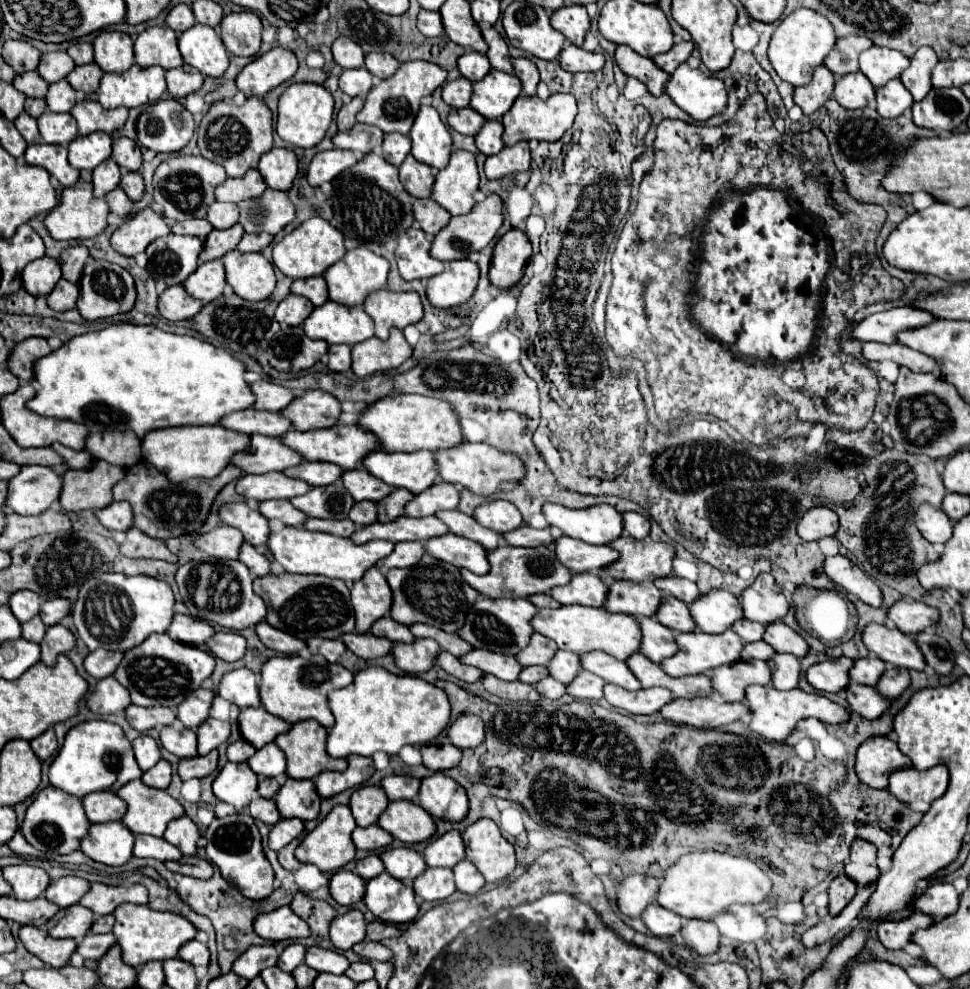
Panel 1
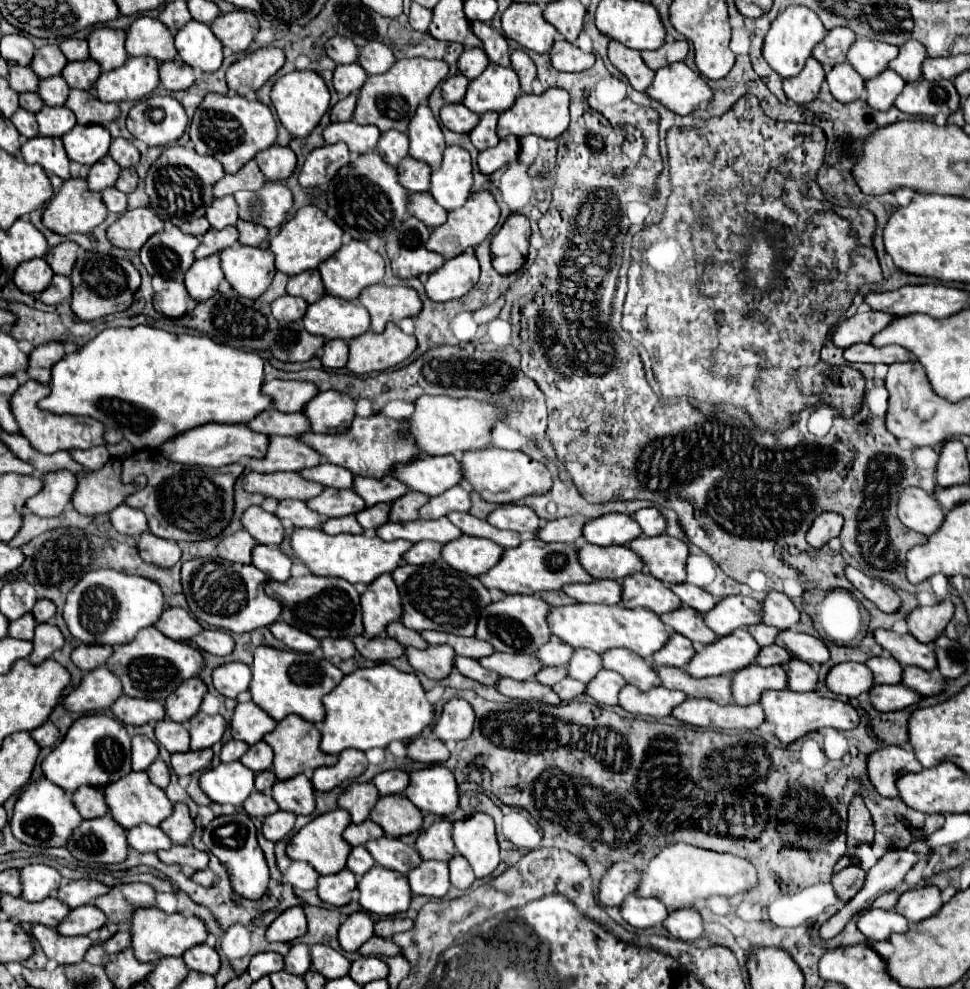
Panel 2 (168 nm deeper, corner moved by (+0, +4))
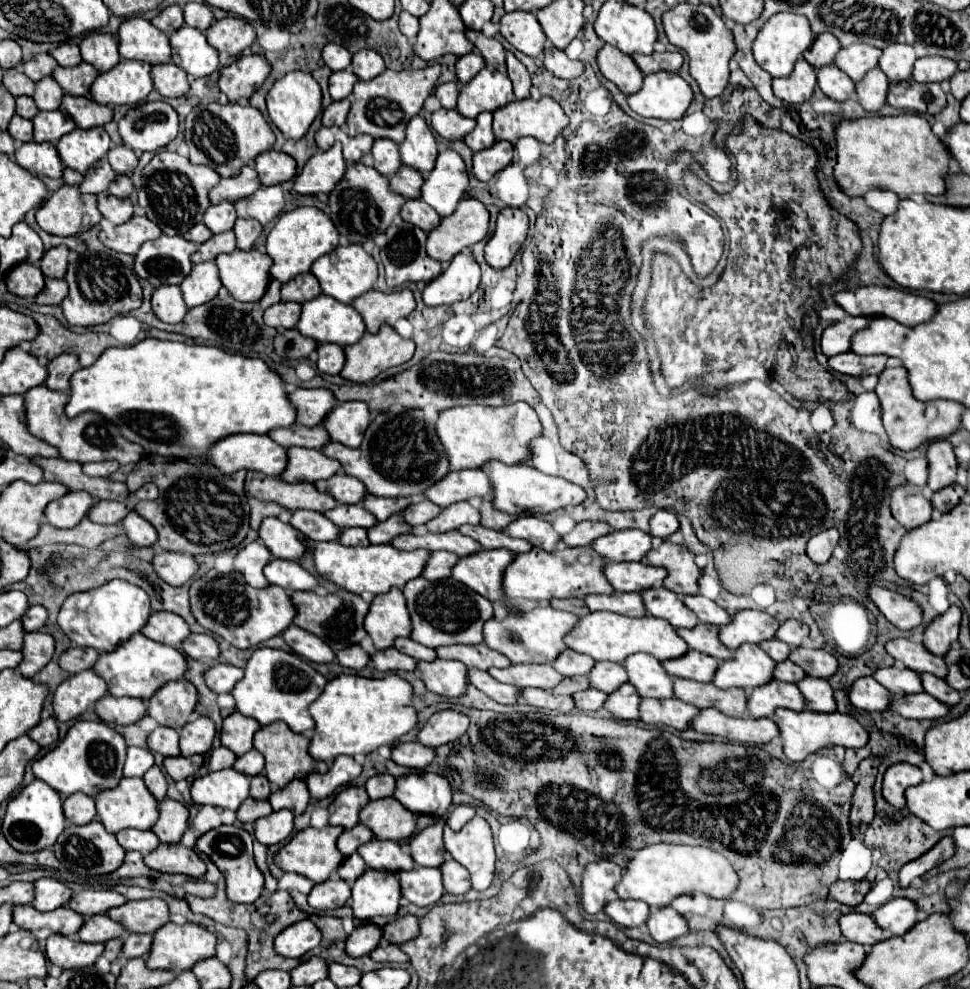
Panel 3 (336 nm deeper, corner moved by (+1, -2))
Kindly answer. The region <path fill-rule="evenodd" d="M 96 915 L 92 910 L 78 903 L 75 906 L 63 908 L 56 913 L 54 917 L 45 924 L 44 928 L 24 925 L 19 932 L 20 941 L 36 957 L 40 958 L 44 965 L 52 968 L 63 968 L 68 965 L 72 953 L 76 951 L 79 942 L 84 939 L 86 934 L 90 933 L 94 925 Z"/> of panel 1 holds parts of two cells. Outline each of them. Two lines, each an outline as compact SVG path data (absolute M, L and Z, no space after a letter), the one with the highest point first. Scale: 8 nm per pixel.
M78 903L59 910L44 928L49 936L56 939L72 938L79 943L86 934L90 933L95 917L92 910Z
M24 925L19 931L19 938L24 947L40 958L44 965L52 968L67 966L72 953L79 945L76 939L56 939L49 936L45 928L37 926Z

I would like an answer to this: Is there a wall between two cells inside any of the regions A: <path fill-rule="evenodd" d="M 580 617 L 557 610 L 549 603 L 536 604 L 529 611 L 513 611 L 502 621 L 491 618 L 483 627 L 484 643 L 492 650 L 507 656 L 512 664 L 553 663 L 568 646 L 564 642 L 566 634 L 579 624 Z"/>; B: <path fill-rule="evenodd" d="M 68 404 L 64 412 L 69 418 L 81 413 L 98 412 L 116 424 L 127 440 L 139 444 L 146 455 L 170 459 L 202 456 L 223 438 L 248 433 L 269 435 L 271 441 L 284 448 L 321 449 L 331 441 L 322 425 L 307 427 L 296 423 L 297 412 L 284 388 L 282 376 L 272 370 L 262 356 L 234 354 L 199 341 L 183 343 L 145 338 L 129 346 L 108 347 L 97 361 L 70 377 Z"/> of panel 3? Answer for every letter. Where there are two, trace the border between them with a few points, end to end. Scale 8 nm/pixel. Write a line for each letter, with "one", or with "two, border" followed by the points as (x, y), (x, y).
A: one
B: two, border (295, 423), (286, 427), (272, 429), (268, 434)

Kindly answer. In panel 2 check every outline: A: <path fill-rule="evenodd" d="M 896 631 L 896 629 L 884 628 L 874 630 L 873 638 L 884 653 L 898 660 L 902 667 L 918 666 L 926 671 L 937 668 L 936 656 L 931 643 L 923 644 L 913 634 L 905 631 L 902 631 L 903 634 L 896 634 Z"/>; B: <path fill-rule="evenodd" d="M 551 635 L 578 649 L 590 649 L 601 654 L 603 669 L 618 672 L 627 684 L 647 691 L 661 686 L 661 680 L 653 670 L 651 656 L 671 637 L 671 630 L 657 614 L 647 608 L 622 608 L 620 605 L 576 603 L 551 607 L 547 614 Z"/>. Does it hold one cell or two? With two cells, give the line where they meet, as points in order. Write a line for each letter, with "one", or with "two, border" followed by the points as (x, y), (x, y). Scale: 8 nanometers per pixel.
A: one
B: two, border (601, 654), (606, 649), (618, 647), (629, 649), (649, 660)

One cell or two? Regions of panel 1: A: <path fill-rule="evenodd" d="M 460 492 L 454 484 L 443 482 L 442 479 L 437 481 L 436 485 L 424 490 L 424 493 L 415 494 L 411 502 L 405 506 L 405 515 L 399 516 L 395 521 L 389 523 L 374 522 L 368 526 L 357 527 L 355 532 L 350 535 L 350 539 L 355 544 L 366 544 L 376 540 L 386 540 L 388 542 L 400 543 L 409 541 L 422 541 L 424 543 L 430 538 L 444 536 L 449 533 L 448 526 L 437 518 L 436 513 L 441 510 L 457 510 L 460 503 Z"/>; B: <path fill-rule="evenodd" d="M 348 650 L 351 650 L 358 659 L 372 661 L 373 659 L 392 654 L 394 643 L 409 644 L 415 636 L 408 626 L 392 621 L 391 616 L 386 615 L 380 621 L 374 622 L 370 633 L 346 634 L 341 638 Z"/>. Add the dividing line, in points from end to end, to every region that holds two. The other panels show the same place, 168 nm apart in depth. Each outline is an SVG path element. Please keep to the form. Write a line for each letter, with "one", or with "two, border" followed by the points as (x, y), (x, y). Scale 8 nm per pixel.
A: two, border (404, 515), (411, 517), (435, 515)
B: two, border (370, 633), (379, 637), (386, 637), (393, 643)

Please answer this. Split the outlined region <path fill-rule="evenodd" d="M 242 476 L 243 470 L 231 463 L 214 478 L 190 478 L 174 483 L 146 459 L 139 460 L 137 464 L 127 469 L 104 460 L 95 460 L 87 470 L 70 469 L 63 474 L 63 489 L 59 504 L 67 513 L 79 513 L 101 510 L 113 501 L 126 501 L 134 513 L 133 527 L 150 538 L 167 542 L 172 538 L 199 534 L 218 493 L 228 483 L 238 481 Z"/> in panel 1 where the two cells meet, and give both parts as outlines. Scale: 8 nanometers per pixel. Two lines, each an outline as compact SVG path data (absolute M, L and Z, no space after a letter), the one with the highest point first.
M141 459L134 466L125 469L126 475L114 485L113 501L126 501L134 513L133 527L150 538L167 542L172 538L199 534L211 511L218 493L228 483L238 481L243 476L239 466L229 464L214 478L190 478L174 483L167 475L158 471L151 462Z
M95 460L87 470L70 469L63 474L59 504L67 513L95 511L113 502L114 485L126 475L125 468Z

